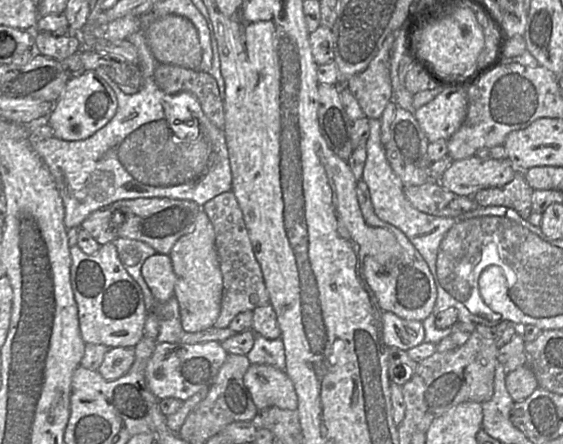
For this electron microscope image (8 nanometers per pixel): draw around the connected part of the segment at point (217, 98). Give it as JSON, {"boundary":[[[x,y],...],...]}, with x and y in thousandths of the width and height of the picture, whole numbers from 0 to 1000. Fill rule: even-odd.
{"boundary":[[[282,142],[274,160],[277,191],[297,212],[332,205],[352,223],[364,261],[385,288],[400,279],[398,232],[385,185],[371,164],[307,144]]]}

